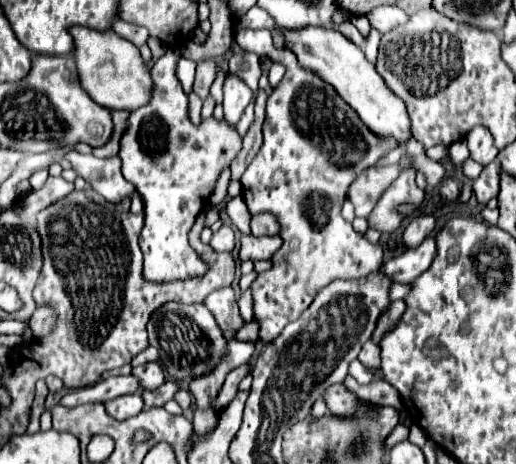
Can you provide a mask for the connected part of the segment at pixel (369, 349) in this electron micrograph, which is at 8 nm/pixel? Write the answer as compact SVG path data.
M368 340L368 342L362 346L362 350L360 350L360 354L358 354L358 360L360 360L366 368L370 368L370 370L378 370L378 368L380 368L380 346L374 344L372 340Z

